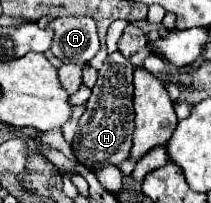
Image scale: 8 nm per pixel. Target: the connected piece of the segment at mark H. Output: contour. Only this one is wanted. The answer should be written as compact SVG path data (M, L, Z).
M113 52L107 56L105 66L97 72L93 94L87 100L85 114L79 118L77 132L71 142L77 162L97 172L105 166L117 166L119 162L127 160L133 128L133 66L121 52Z

